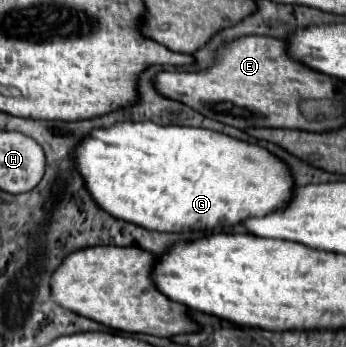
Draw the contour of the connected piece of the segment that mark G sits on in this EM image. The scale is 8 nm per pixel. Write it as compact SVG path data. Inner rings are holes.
M142 121L142 123L116 123L108 129L94 129L90 133L90 137L86 137L74 151L74 161L76 161L76 169L80 171L80 175L86 181L86 187L90 191L90 195L96 199L96 203L108 211L110 215L124 219L128 223L140 225L144 229L150 231L168 231L168 233L182 233L182 231L208 231L208 229L216 229L222 227L224 221L226 225L238 225L240 221L244 221L244 217L264 217L264 213L274 213L276 209L284 209L284 201L288 201L288 197L292 197L292 189L294 189L294 177L290 173L290 167L278 159L276 155L272 155L268 149L254 145L254 143L246 143L234 137L228 137L224 133L216 133L216 131L208 131L208 129L200 129L200 127L176 127L176 125L156 125L152 121Z

